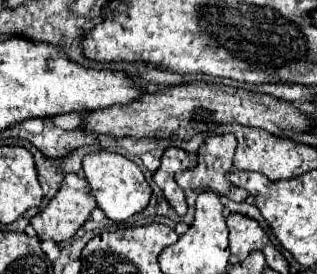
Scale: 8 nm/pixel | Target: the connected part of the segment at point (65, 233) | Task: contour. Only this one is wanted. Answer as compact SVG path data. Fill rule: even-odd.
M67 174L59 192L47 204L47 208L31 218L31 226L35 228L35 232L41 240L53 240L53 242L61 244L61 242L73 238L73 234L89 220L89 214L93 208L97 208L97 202L91 194L91 188L87 186L87 180L77 174Z

